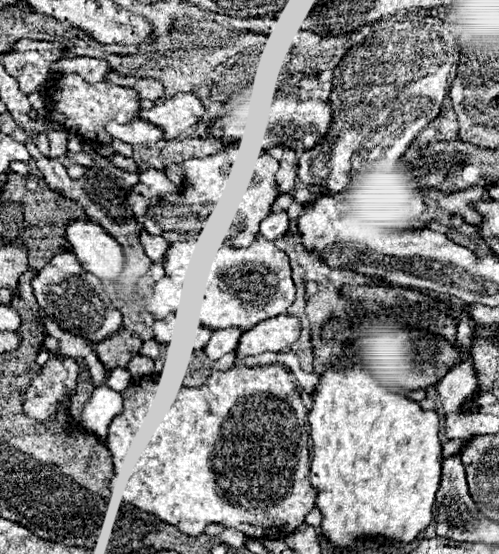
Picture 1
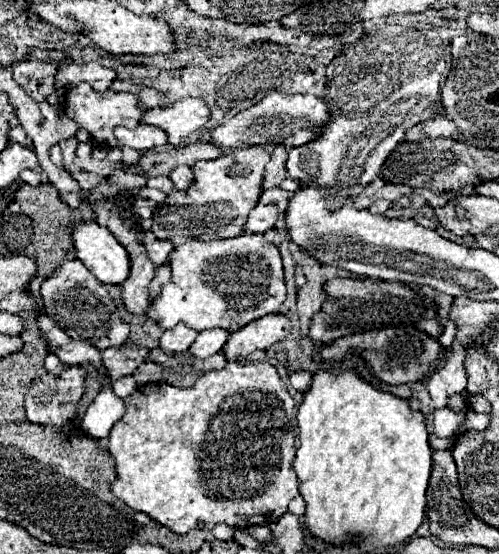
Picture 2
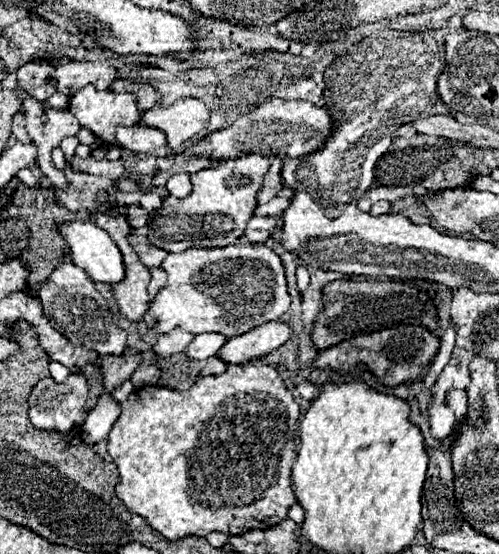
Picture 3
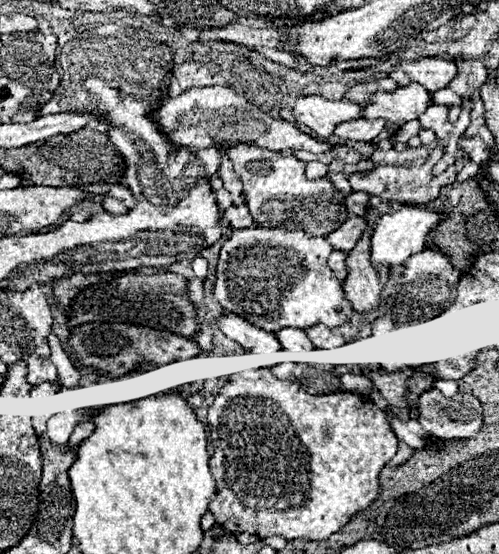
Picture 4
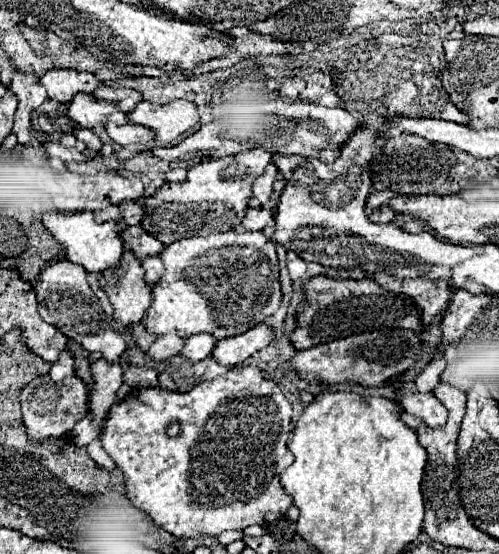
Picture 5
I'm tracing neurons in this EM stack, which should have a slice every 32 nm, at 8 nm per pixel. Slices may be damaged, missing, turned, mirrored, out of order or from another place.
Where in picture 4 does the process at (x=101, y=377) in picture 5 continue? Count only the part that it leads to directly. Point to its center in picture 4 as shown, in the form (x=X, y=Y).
(x=392, y=385)

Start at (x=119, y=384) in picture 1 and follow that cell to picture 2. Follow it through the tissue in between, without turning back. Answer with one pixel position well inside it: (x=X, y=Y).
(x=123, y=389)

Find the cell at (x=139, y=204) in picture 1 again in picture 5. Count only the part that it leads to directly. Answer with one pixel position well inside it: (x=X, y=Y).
(x=131, y=213)

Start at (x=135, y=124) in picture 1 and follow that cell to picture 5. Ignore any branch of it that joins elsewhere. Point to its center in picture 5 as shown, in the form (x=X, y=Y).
(x=126, y=134)

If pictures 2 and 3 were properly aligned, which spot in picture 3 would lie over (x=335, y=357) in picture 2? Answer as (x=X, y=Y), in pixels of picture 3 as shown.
(x=343, y=359)

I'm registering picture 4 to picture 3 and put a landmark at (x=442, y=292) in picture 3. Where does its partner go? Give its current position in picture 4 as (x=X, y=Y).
(x=56, y=291)

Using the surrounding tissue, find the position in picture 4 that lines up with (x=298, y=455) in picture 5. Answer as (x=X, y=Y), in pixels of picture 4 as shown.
(x=203, y=465)

